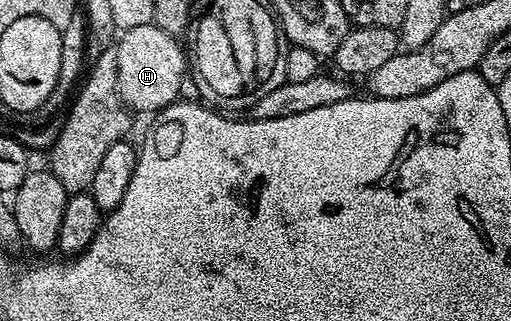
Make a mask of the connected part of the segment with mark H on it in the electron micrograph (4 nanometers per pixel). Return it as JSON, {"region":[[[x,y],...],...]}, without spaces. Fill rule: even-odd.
{"region":[[[153,23],[126,29],[119,34],[115,46],[117,83],[120,98],[129,110],[156,115],[181,96],[180,88],[184,85],[184,53],[178,42],[180,41],[175,36],[160,30]]]}

